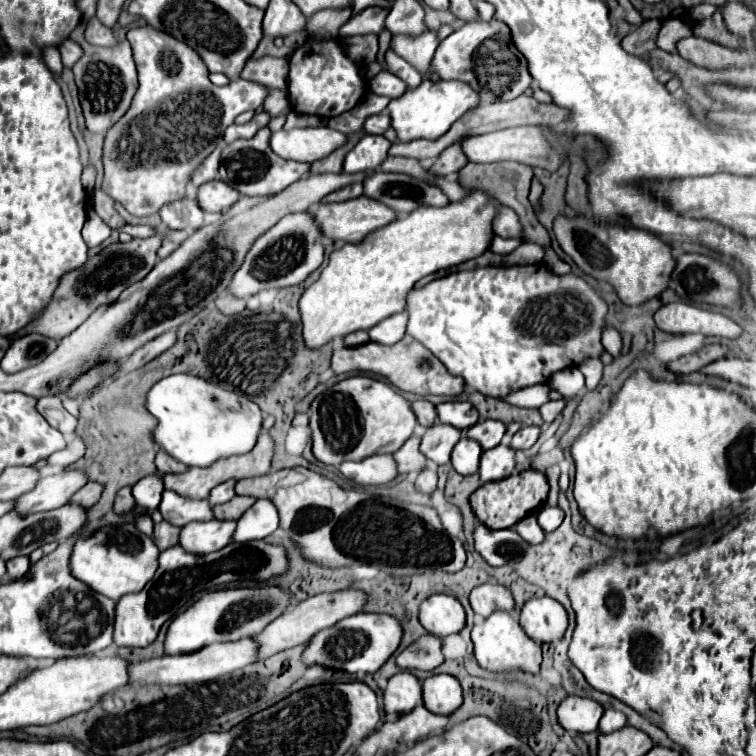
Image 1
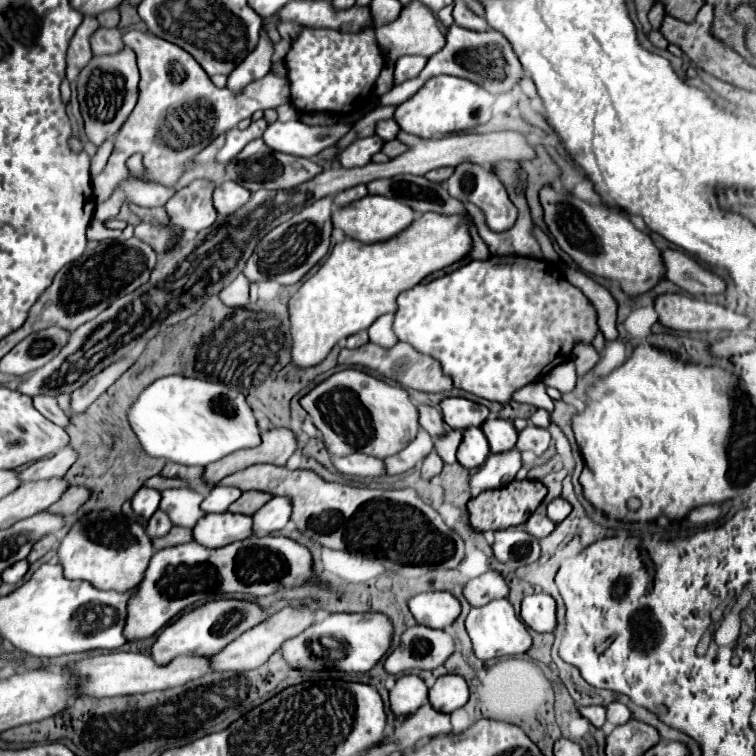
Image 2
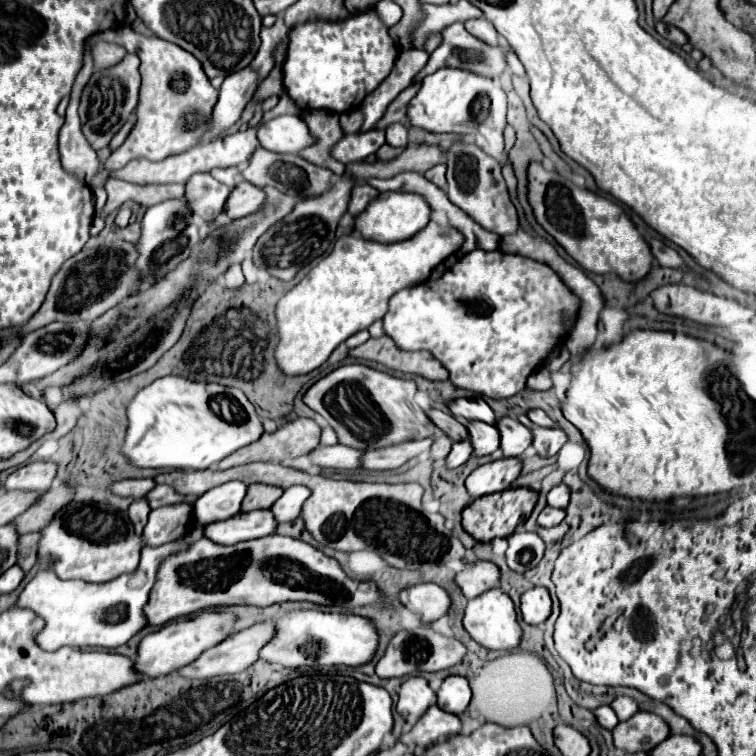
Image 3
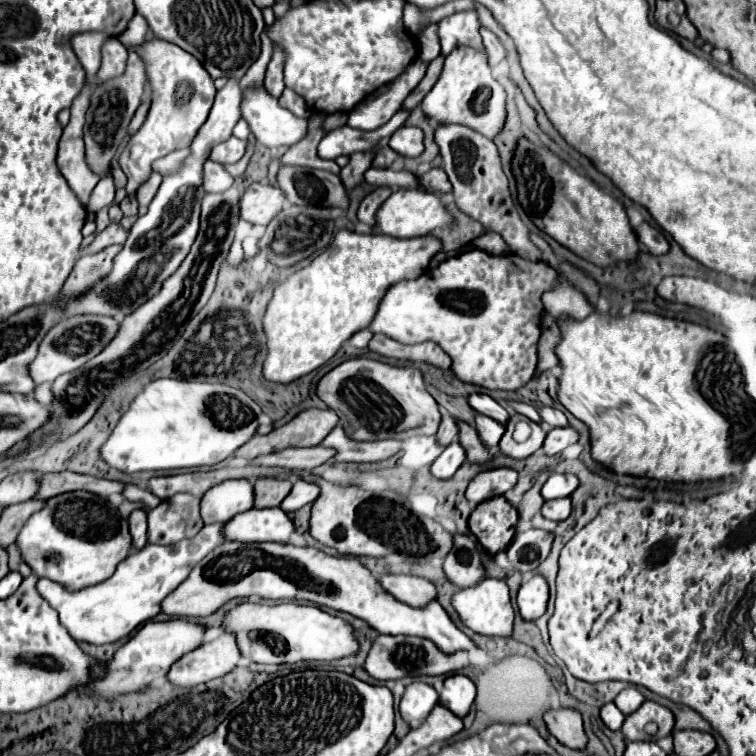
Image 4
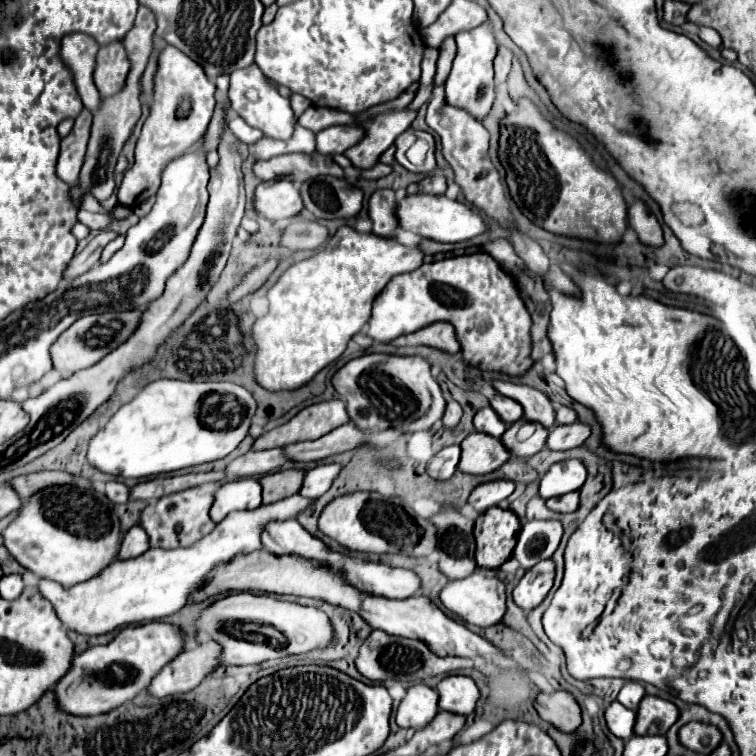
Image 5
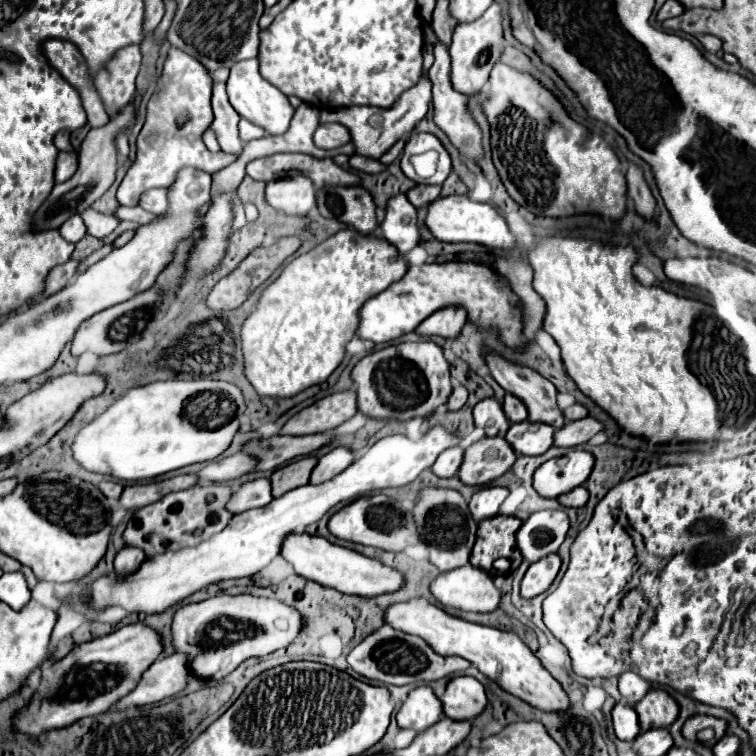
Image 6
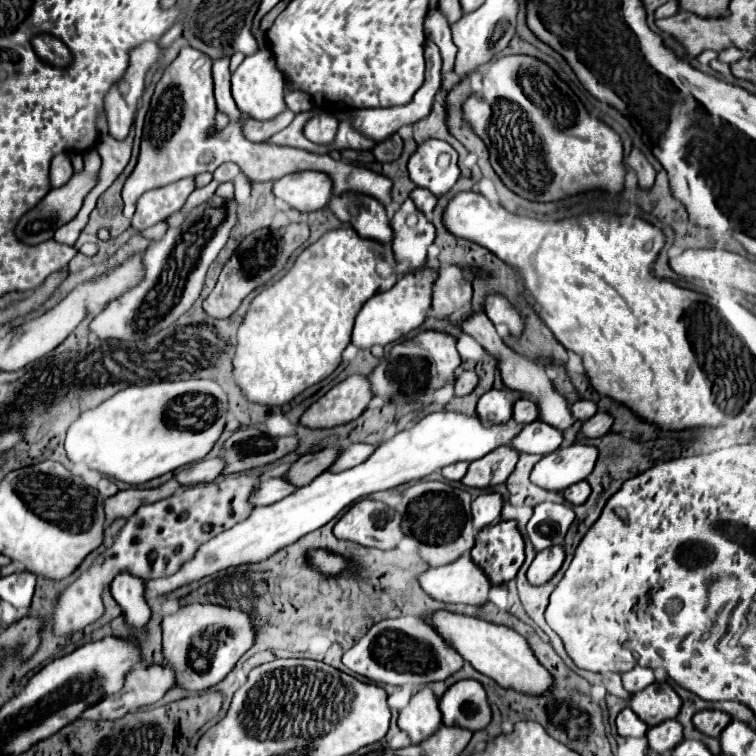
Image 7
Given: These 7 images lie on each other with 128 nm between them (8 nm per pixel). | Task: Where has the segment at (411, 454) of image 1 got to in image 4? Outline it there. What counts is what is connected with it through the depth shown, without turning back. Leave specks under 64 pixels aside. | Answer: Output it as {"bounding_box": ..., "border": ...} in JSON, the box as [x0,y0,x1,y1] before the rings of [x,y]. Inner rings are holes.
{"bounding_box":[322,426,402,464],"border":[[[334,426],[330,434],[322,440],[322,446],[336,448],[338,454],[334,462],[358,462],[358,464],[372,464],[392,458],[400,452],[402,442],[400,440],[378,440],[378,442],[356,442],[350,440],[342,426]]]}

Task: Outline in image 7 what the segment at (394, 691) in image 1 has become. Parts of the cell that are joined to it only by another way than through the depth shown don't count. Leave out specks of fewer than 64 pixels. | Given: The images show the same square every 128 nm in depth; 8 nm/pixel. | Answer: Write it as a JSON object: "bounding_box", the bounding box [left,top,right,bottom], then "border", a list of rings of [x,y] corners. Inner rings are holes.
{"bounding_box":[398,688,442,744],"border":[[[420,688],[410,704],[400,710],[398,716],[400,730],[410,734],[410,740],[414,744],[426,740],[442,726],[442,714],[438,708],[438,698],[430,688]]]}

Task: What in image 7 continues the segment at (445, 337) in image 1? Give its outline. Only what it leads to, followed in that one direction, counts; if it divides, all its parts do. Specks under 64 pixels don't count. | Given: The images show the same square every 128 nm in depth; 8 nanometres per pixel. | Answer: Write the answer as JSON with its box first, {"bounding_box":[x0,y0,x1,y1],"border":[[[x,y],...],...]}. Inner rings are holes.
{"bounding_box":[352,268,436,348],"border":[[[420,268],[416,272],[404,274],[390,290],[372,296],[356,316],[352,344],[356,344],[358,348],[370,348],[372,344],[386,346],[400,340],[404,334],[416,330],[424,322],[426,312],[430,308],[434,280],[436,280],[434,268]]]}

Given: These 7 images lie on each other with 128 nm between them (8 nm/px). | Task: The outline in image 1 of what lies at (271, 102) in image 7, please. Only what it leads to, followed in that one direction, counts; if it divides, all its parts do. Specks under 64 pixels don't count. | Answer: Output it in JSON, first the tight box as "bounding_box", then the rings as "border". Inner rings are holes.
{"bounding_box":[270,126,346,164],"border":[[[328,126],[322,128],[294,128],[272,134],[270,146],[280,158],[312,164],[330,156],[332,150],[346,144],[346,136]]]}

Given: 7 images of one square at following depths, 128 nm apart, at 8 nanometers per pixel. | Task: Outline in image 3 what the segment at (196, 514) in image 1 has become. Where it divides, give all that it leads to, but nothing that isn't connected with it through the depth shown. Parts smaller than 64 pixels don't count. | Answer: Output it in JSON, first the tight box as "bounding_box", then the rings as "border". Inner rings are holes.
{"bounding_box":[148,486,198,508],"border":[[[156,486],[148,496],[150,508],[160,508],[168,504],[192,504],[198,500],[198,496],[180,496],[172,486]]]}

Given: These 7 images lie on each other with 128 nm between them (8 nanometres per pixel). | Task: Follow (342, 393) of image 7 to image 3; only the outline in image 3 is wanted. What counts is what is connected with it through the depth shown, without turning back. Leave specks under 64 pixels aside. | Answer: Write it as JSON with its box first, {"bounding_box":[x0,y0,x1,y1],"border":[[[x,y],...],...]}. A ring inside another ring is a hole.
{"bounding_box":[218,418,320,470],"border":[[[296,418],[274,434],[262,434],[262,438],[250,446],[240,448],[218,464],[218,470],[242,466],[250,462],[284,462],[312,452],[320,442],[320,426],[310,418]]]}

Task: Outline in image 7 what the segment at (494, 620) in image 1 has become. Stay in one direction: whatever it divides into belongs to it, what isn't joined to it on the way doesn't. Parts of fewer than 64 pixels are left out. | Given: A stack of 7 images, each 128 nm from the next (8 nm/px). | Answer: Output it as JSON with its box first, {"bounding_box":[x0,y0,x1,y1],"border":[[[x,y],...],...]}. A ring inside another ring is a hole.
{"bounding_box":[420,556,492,606],"border":[[[462,556],[446,566],[428,568],[420,574],[420,586],[434,600],[472,606],[486,604],[492,588],[488,576],[468,556]]]}

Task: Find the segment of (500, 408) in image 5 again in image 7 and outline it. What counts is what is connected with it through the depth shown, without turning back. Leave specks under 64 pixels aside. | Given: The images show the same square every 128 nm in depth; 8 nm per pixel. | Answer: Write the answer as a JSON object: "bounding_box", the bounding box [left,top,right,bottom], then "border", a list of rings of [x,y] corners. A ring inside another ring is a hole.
{"bounding_box":[512,398,538,424],"border":[[[520,398],[514,402],[512,406],[512,418],[518,422],[518,424],[528,424],[528,422],[534,422],[538,418],[538,406],[528,400],[528,398]]]}

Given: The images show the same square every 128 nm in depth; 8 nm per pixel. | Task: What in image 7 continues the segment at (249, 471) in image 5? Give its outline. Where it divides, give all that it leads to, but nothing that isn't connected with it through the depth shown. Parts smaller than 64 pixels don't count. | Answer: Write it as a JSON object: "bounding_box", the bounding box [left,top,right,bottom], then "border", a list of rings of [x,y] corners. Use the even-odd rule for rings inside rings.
{"bounding_box":[176,458,224,486],"border":[[[204,458],[204,460],[198,460],[192,466],[184,468],[176,476],[176,480],[180,480],[182,486],[212,482],[222,474],[222,470],[224,470],[224,460],[222,458]]]}

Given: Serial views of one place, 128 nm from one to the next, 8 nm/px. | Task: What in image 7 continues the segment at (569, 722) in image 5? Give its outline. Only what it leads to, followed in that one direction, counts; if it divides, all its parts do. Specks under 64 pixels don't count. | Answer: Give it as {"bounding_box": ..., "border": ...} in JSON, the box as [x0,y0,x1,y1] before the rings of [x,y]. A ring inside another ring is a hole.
{"bounding_box":[422,610,552,696],"border":[[[446,610],[432,612],[422,618],[428,626],[436,630],[438,636],[444,636],[444,642],[462,654],[466,662],[470,662],[480,674],[496,680],[502,688],[512,688],[516,692],[528,692],[530,696],[538,696],[552,688],[552,674],[538,662],[528,642],[508,626],[484,622],[480,618],[470,618],[462,614],[452,614]]]}

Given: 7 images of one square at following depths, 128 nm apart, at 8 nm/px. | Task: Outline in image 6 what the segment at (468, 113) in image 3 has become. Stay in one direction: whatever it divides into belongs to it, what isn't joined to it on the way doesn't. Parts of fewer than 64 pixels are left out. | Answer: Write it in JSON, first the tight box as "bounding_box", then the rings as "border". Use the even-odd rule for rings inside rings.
{"bounding_box":[450,4,502,96],"border":[[[492,4],[482,18],[468,22],[468,24],[458,24],[454,28],[454,40],[450,46],[450,58],[452,58],[452,72],[450,80],[456,92],[472,96],[480,94],[484,84],[488,82],[490,70],[494,62],[500,58],[500,44],[502,44],[502,24],[500,24],[500,6]]]}

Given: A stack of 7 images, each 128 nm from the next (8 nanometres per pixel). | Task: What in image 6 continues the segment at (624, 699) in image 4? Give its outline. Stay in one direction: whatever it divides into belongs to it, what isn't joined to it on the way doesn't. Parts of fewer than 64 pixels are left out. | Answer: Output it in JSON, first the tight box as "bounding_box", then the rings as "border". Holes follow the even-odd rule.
{"bounding_box":[620,672,650,704],"border":[[[626,672],[620,676],[620,694],[628,702],[636,704],[640,698],[644,698],[644,694],[648,690],[650,690],[650,684],[642,676],[638,676],[634,672]]]}

